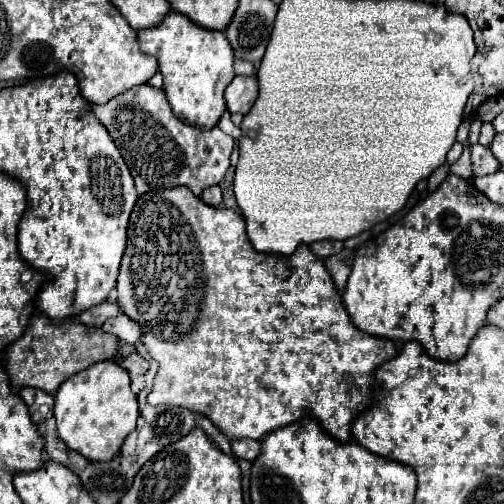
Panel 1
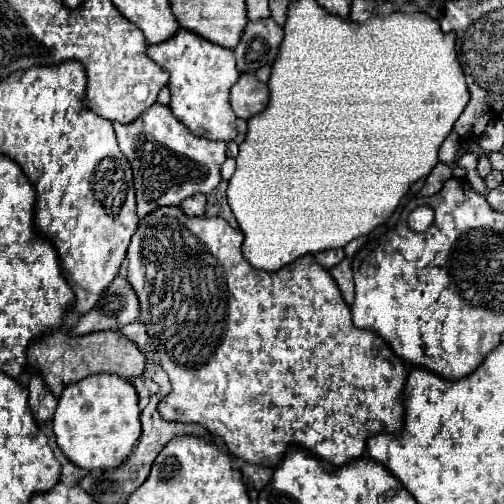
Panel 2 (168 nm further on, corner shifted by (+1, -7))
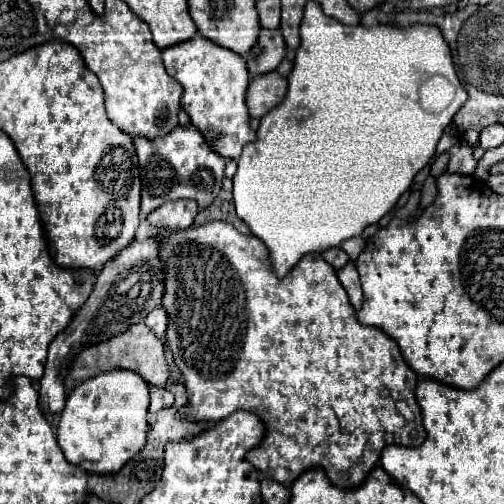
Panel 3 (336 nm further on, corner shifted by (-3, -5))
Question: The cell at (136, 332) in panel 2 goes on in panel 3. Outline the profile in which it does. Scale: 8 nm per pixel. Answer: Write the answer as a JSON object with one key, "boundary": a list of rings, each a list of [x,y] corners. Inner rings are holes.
{"boundary":[[[156,307],[146,319],[144,323],[158,335],[158,337],[164,337],[166,333],[166,325],[168,325],[168,315],[166,315],[166,309],[162,307]]]}

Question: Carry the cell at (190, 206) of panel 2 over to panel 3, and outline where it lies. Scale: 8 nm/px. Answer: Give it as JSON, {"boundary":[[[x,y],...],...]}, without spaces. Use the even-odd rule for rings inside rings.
{"boundary":[[[178,199],[154,209],[154,213],[146,215],[146,221],[156,229],[188,229],[196,215],[198,215],[196,201]]]}

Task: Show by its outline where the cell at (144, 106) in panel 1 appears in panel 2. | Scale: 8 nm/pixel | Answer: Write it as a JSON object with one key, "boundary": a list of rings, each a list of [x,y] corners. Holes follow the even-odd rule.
{"boundary":[[[154,103],[134,123],[112,123],[120,151],[134,171],[138,215],[144,217],[156,207],[180,205],[196,193],[210,193],[222,181],[220,169],[226,161],[226,143],[192,135],[166,105]]]}

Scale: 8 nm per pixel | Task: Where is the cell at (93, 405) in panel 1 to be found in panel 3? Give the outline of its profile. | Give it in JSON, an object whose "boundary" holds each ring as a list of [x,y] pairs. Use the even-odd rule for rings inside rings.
{"boundary":[[[106,371],[86,379],[66,399],[58,423],[56,439],[66,461],[88,473],[118,473],[146,443],[148,405],[148,383],[132,371]]]}

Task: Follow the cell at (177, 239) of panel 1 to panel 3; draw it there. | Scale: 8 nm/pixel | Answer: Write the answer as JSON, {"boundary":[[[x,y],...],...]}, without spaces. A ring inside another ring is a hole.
{"boundary":[[[212,221],[202,227],[190,227],[184,231],[172,231],[172,229],[162,229],[162,257],[166,261],[166,293],[162,299],[164,309],[168,311],[168,331],[166,331],[166,345],[174,353],[174,361],[180,367],[184,379],[186,379],[186,389],[188,389],[188,405],[182,407],[182,413],[190,417],[192,421],[220,421],[228,417],[230,413],[238,411],[252,411],[258,417],[262,417],[266,425],[266,437],[260,447],[250,449],[248,461],[264,475],[264,477],[274,477],[274,481],[282,481],[282,485],[292,485],[298,475],[302,475],[306,469],[316,469],[322,467],[326,477],[330,479],[332,485],[338,489],[354,489],[362,485],[362,481],[368,477],[368,473],[378,467],[382,449],[388,445],[404,445],[404,447],[418,447],[424,443],[426,433],[420,417],[420,407],[414,399],[414,389],[418,385],[418,375],[404,363],[402,353],[396,345],[396,341],[386,335],[378,327],[366,327],[360,325],[356,319],[356,311],[350,305],[348,293],[338,281],[336,269],[326,265],[322,255],[318,253],[308,253],[298,261],[298,265],[288,273],[284,279],[276,277],[268,249],[266,245],[254,237],[254,235],[242,235],[236,231],[230,223],[224,221]],[[406,401],[408,407],[414,411],[414,421],[406,421],[398,409],[396,403]]]}

